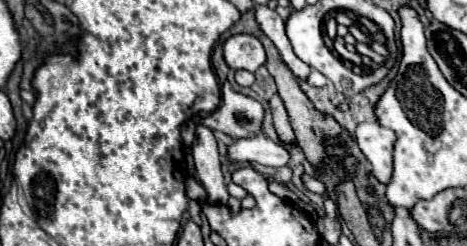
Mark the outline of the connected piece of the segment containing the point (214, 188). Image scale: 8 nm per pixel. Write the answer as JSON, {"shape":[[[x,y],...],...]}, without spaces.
{"shape":[[[197,126],[197,136],[193,142],[193,158],[195,158],[197,178],[207,190],[207,202],[227,204],[229,192],[223,184],[217,140],[213,136],[213,130],[209,130],[207,126]]]}

